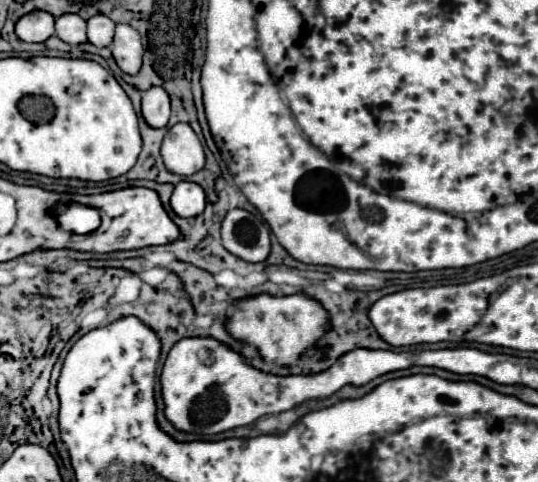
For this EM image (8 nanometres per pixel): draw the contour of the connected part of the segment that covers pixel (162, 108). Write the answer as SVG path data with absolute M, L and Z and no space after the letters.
M147 89L143 93L143 103L141 103L141 113L143 119L149 127L165 127L171 115L171 107L169 107L169 95L165 93L165 89Z

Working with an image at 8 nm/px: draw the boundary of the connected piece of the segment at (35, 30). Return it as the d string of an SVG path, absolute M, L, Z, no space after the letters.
M31 11L27 15L23 15L17 25L15 25L15 33L21 41L27 41L27 43L43 43L47 41L53 33L55 33L55 27L53 27L53 15L45 13L45 11Z

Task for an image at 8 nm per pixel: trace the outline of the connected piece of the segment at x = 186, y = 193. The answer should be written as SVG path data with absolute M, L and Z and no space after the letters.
M181 181L173 191L171 207L179 217L197 217L205 209L205 193L197 183Z

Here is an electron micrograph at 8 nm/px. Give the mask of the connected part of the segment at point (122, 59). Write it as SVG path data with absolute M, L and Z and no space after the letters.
M117 25L115 39L109 45L119 69L127 75L135 75L141 69L141 57L143 57L143 45L139 33L129 25Z

